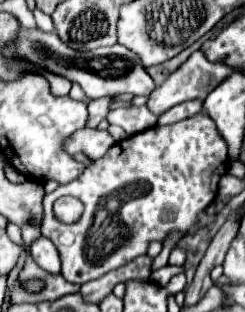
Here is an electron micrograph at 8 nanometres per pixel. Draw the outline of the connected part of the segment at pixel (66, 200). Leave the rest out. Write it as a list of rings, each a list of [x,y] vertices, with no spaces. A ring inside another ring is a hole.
[[[70,196],[59,198],[53,206],[54,214],[56,214],[62,222],[66,222],[66,224],[76,222],[76,218],[81,216],[83,209],[84,205],[82,202]]]

